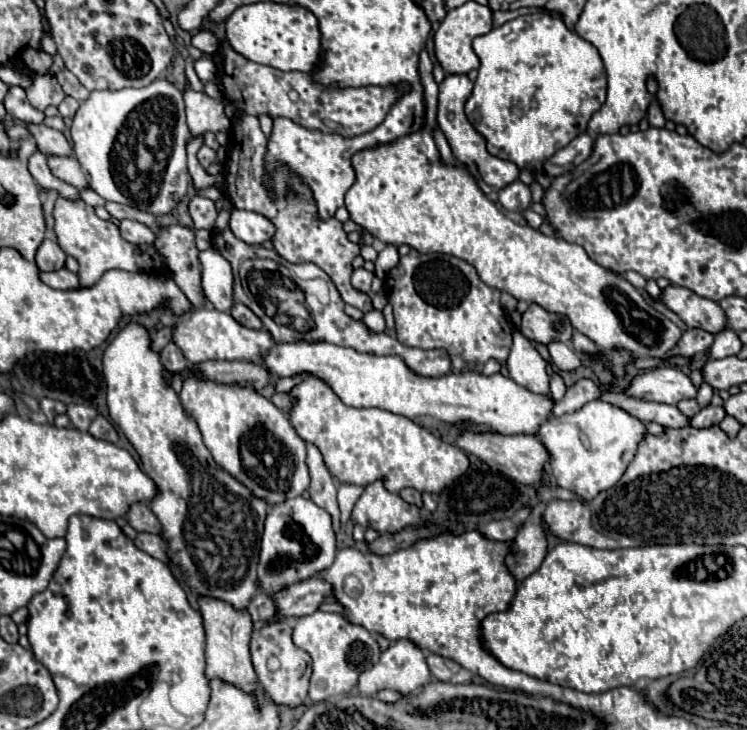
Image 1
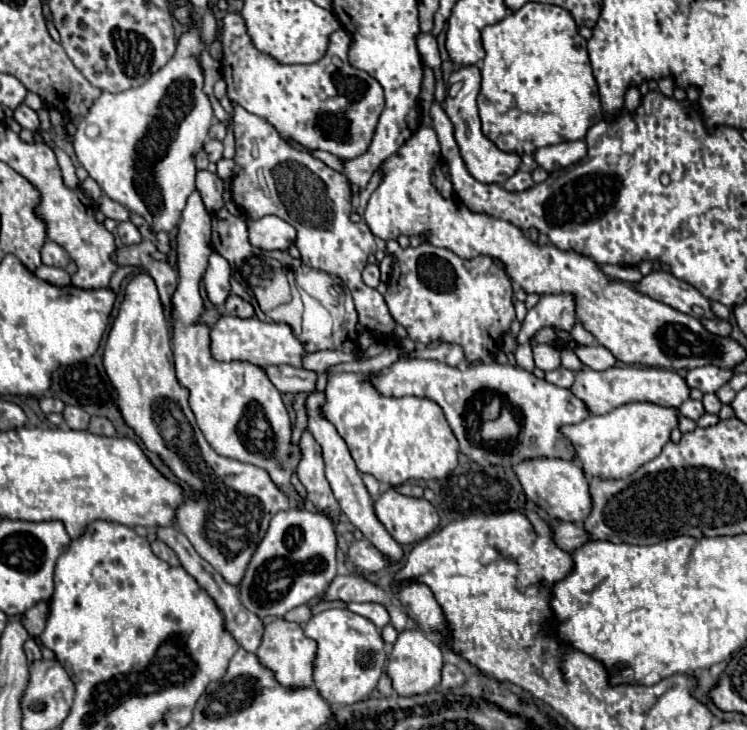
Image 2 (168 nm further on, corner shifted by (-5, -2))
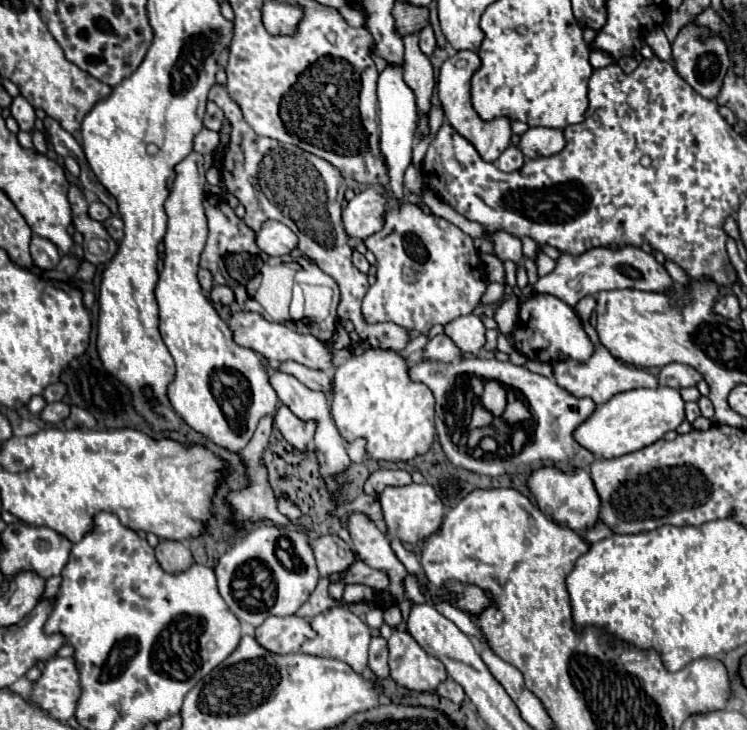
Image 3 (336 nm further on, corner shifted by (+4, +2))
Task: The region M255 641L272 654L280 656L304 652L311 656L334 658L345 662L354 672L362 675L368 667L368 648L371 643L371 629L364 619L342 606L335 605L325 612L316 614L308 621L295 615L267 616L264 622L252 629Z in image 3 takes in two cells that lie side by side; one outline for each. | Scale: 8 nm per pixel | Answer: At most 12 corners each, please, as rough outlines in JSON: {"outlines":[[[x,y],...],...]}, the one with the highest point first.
{"outlines":[[[335,605],[311,618],[300,652],[362,675],[371,629]],[[295,615],[267,616],[252,629],[272,654],[299,653],[316,636],[310,621]]]}

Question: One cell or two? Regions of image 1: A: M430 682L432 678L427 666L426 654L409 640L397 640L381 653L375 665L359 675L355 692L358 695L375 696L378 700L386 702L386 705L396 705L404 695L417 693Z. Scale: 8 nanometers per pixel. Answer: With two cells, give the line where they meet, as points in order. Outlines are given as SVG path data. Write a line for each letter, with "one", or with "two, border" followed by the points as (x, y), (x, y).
A: two, border (404, 694), (395, 689), (383, 688), (375, 696)

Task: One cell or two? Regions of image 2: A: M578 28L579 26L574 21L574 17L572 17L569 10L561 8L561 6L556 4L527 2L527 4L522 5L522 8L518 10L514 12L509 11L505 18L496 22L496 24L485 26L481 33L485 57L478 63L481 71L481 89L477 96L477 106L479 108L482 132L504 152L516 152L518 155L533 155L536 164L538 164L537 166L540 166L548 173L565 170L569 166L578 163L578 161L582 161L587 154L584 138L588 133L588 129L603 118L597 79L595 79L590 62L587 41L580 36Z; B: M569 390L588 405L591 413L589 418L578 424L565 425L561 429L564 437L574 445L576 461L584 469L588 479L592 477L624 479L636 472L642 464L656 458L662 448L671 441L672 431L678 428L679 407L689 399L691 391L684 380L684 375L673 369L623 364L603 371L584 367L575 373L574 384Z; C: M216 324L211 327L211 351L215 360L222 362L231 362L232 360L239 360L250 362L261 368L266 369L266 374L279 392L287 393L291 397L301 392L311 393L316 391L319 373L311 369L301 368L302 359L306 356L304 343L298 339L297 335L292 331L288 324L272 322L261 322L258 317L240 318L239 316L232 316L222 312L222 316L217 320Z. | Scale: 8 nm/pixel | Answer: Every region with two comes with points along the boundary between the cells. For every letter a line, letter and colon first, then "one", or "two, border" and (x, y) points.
A: two, border (583, 139), (543, 145), (538, 147), (533, 154)
B: two, border (678, 408), (652, 401), (629, 401), (614, 407), (604, 414), (591, 415)
C: two, border (299, 367), (289, 364), (272, 364), (265, 368)

